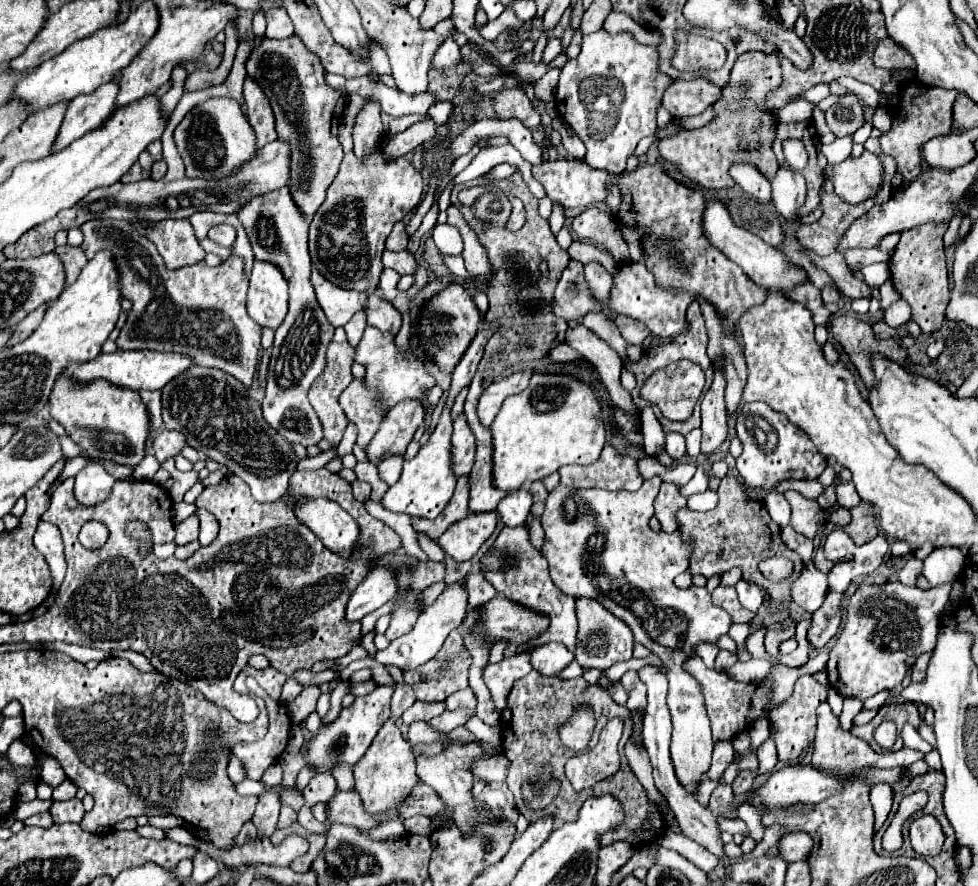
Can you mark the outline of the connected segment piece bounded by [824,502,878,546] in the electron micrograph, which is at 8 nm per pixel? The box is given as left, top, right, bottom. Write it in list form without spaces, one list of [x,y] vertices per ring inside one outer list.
[[[862,502],[860,506],[852,508],[850,514],[852,514],[852,520],[846,526],[838,526],[838,524],[826,522],[824,524],[824,534],[832,532],[832,528],[842,528],[854,540],[856,546],[862,546],[862,544],[870,542],[874,536],[878,536],[878,524],[876,524],[876,518],[872,514],[872,506],[870,504]]]

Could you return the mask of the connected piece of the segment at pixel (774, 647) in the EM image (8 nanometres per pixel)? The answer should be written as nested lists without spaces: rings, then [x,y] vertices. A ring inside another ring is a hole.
[[[796,622],[790,624],[788,628],[782,628],[782,630],[766,628],[766,634],[764,634],[766,652],[768,652],[772,658],[778,658],[778,656],[780,656],[780,644],[782,644],[782,640],[792,638],[792,636],[794,636],[794,630],[796,630]]]

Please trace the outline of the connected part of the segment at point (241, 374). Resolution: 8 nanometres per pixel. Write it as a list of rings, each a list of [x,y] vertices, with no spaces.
[[[88,220],[80,230],[84,234],[82,250],[88,258],[94,258],[98,250],[108,250],[114,256],[120,292],[134,302],[116,340],[120,350],[180,352],[190,356],[192,364],[224,370],[246,388],[252,386],[262,328],[244,308],[248,276],[240,256],[232,254],[226,264],[218,268],[200,262],[180,270],[168,270],[164,268],[156,246],[128,222]]]

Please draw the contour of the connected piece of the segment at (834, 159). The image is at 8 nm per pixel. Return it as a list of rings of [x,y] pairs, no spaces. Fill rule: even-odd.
[[[852,136],[836,138],[830,146],[822,146],[822,152],[828,160],[828,166],[836,166],[836,164],[844,162],[850,156],[850,148],[852,148]]]

